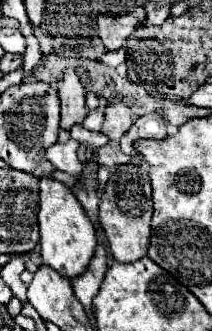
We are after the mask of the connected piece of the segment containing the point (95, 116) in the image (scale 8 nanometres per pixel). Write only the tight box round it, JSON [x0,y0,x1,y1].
[83,98,108,131]

